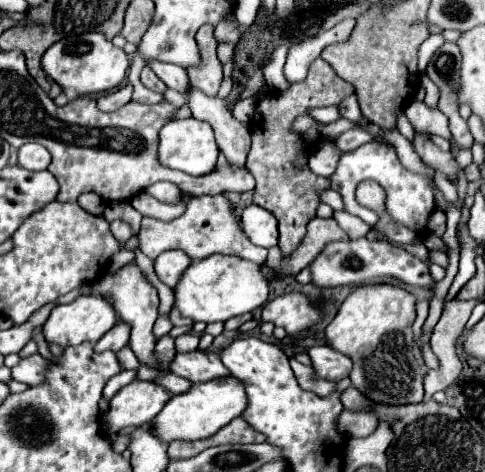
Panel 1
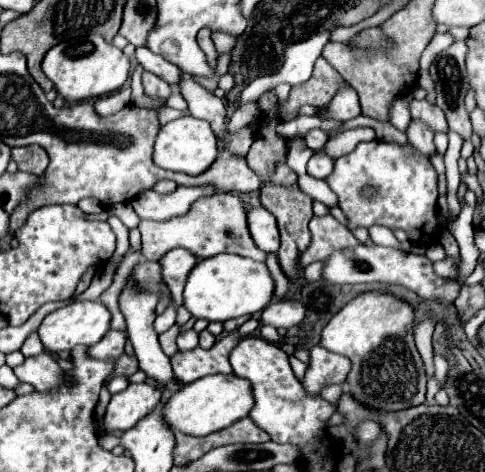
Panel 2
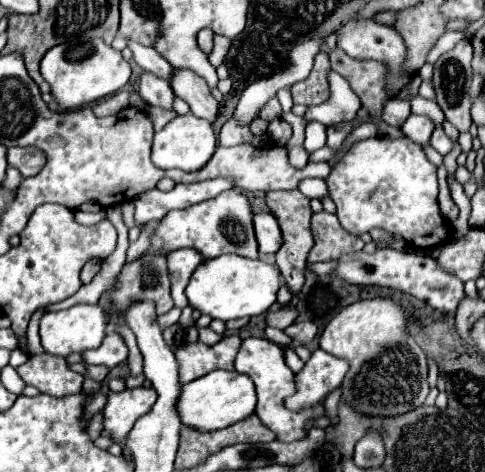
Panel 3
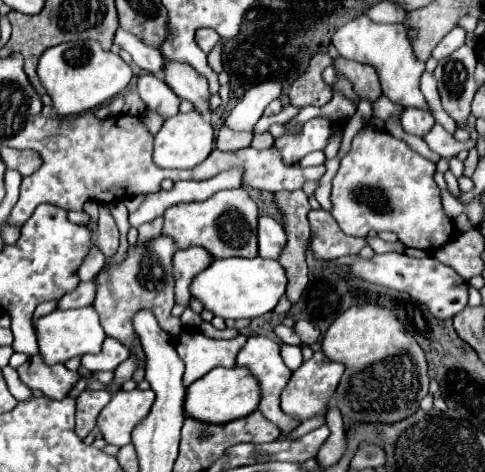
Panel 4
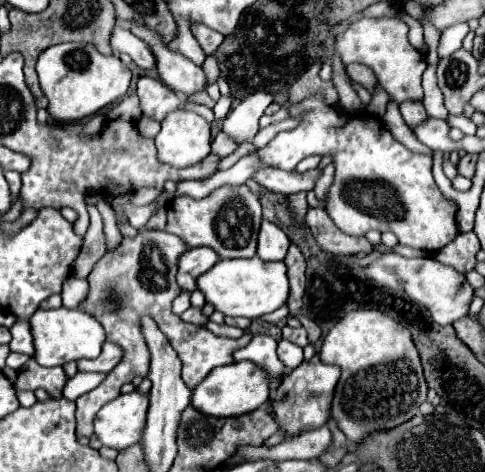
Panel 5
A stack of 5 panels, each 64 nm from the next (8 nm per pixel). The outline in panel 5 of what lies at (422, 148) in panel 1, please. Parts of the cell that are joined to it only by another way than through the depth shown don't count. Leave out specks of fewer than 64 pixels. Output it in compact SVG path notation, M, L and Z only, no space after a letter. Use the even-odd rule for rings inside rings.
M402 102L400 112L402 112L402 118L408 124L408 128L416 128L416 124L424 124L424 120L428 120L428 114L426 114L422 102Z

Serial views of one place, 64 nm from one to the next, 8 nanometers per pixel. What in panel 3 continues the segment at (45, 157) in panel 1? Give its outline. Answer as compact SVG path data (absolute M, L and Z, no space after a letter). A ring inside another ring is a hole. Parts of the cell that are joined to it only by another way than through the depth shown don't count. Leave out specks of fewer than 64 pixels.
M8 148L8 164L18 168L24 178L36 176L44 166L44 152L40 148Z

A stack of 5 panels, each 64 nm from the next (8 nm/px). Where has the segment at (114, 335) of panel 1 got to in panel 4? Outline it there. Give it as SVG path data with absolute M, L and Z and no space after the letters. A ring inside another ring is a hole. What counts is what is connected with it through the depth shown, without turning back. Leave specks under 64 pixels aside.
M106 338L104 344L102 344L102 350L98 354L84 354L82 356L82 366L88 368L90 372L114 370L128 356L130 356L130 350L124 344L120 344L114 338Z

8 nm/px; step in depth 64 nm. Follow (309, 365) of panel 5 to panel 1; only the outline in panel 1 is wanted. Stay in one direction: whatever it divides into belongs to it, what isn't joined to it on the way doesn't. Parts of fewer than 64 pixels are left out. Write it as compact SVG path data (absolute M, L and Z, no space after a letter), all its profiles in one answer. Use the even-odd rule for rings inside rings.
M312 346L308 350L308 356L312 358L312 368L318 378L338 382L352 370L352 360L330 346Z

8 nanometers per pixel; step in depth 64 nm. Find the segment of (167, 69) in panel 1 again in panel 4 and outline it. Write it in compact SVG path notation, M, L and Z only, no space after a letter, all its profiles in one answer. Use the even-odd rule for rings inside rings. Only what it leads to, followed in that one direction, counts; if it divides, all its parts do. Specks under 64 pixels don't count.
M118 28L114 42L124 48L126 52L132 54L132 60L136 66L140 66L142 70L154 74L154 76L162 76L164 72L164 56L160 54L160 50L146 46L142 40L138 40L136 36L124 32L122 28Z

